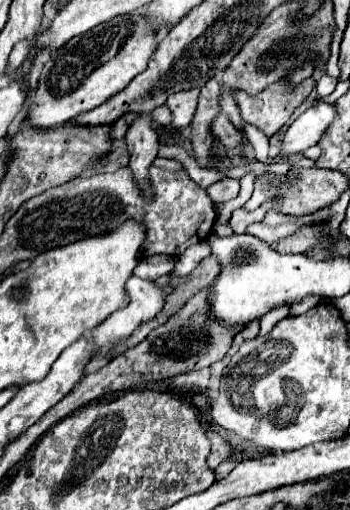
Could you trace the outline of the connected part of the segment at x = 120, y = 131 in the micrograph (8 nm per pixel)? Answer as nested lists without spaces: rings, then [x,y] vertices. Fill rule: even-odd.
[[[128,113],[126,117],[122,117],[122,121],[116,121],[116,123],[112,125],[112,139],[116,141],[116,145],[124,141],[124,137],[126,137],[126,131],[128,131],[128,125],[130,125],[130,123],[134,123],[136,119],[138,119],[138,115],[132,115],[132,113]]]

